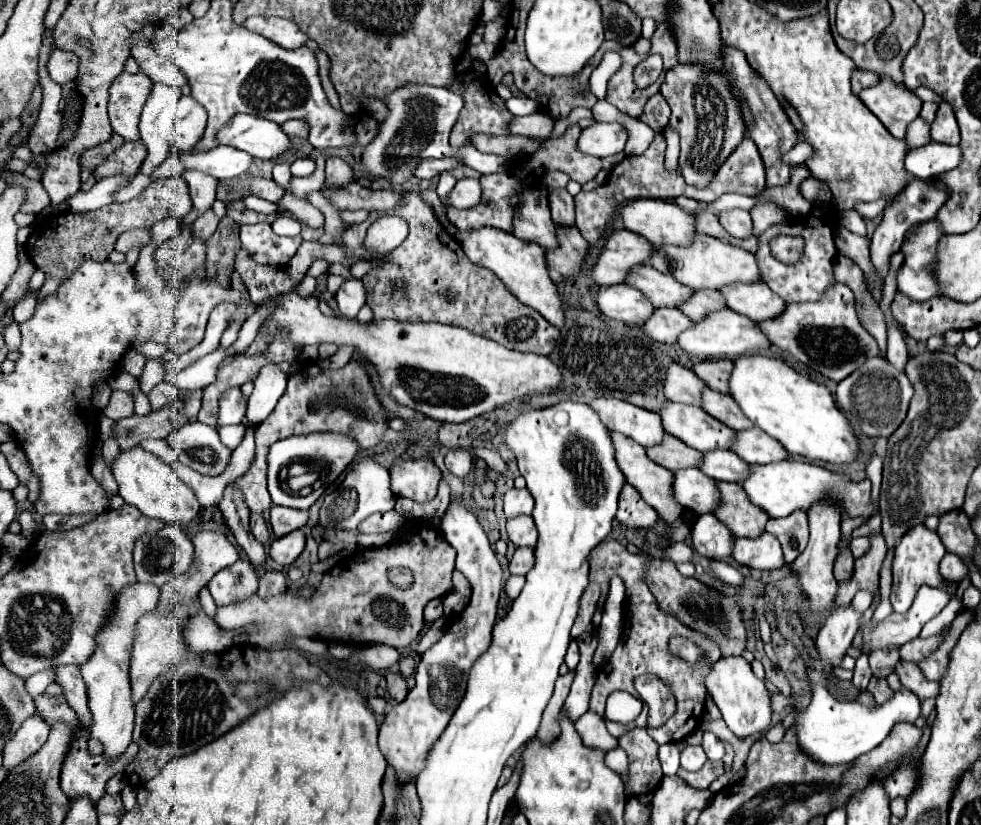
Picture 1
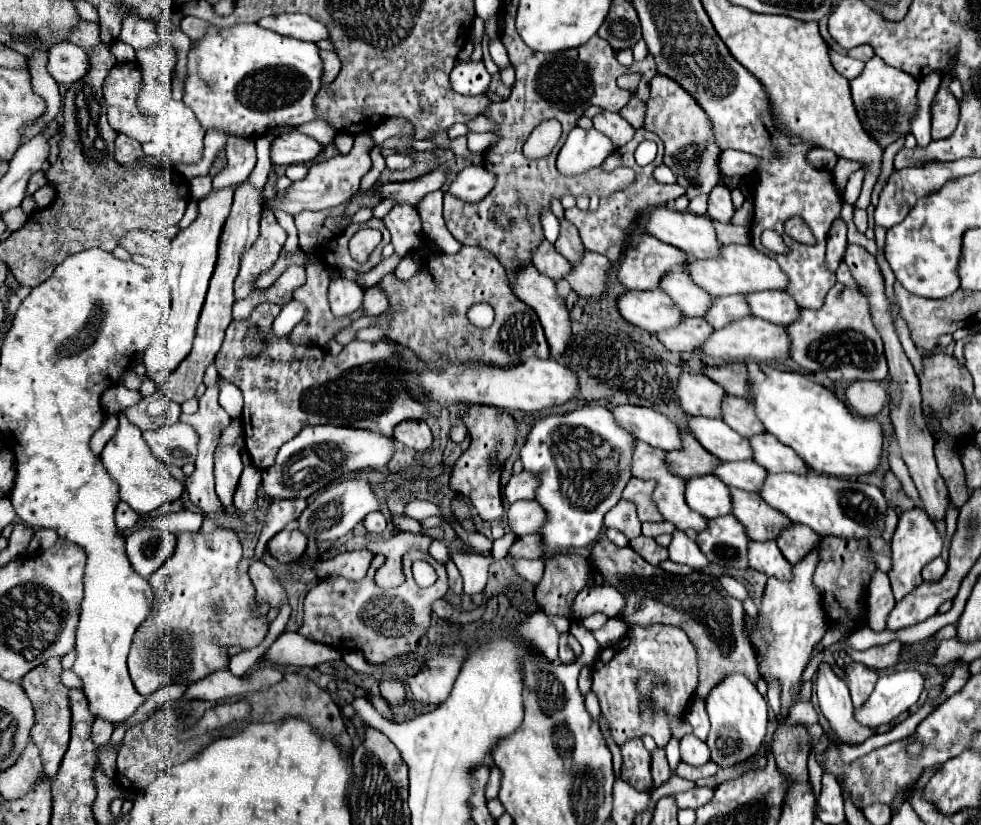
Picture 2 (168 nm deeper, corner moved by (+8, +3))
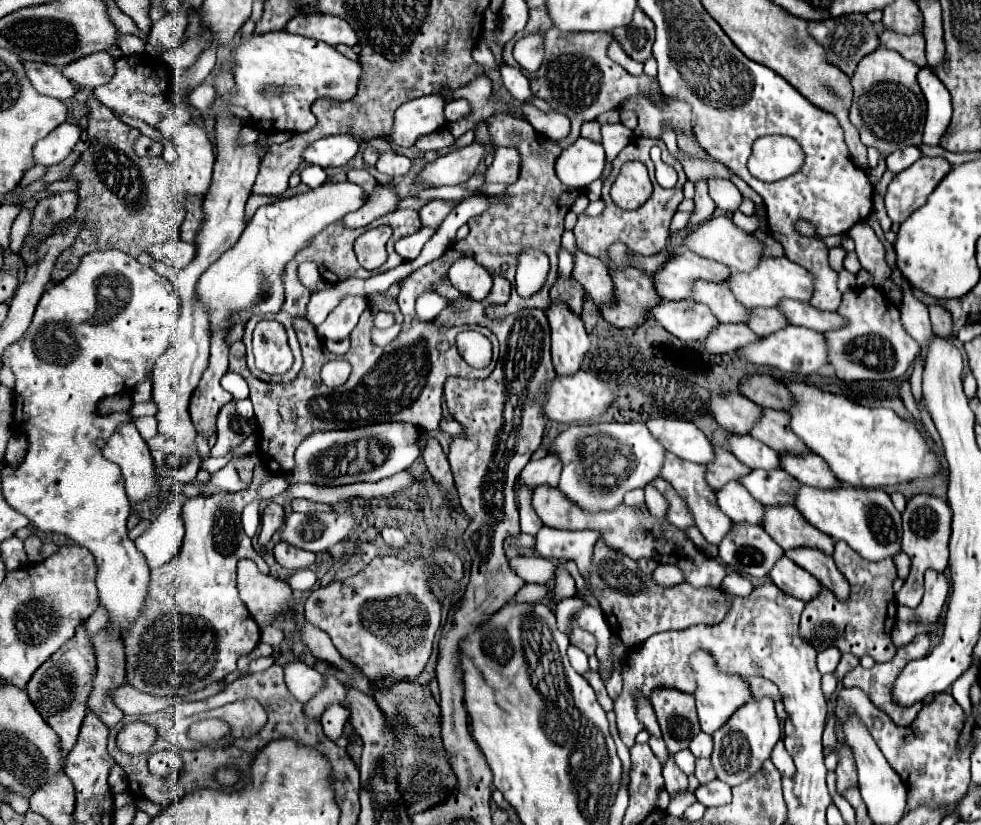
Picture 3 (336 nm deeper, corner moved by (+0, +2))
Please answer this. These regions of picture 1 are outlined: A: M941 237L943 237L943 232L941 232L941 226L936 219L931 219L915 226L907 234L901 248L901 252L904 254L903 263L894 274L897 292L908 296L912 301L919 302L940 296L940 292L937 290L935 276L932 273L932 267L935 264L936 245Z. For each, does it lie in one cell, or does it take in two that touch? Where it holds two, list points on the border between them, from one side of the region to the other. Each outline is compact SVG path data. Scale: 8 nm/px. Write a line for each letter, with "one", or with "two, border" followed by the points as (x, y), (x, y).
A: one

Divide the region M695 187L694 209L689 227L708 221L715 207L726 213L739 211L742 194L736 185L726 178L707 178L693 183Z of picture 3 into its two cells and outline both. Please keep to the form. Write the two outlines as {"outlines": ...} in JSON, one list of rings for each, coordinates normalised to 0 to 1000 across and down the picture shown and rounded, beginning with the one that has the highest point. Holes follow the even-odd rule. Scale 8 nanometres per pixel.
{"outlines":[[[[721,216],[721,221],[729,251],[740,258],[753,256],[757,238],[746,219],[740,216]]],[[[721,217],[712,218],[706,222],[708,227],[707,253],[705,264],[702,265],[702,275],[714,273],[718,268],[722,268],[729,255],[729,246],[724,240]]]]}

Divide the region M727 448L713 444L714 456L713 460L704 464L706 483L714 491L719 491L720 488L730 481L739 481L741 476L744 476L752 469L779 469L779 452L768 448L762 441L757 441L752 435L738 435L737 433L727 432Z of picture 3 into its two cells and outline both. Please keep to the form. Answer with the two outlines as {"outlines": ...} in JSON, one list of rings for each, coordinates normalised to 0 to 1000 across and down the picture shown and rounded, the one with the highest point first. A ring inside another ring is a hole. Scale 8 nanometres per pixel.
{"outlines":[[[[741,524],[741,545],[767,568],[794,568],[794,548],[783,543],[777,535],[772,535],[767,527],[752,527]]],[[[727,538],[728,553],[727,558],[718,562],[720,585],[728,595],[733,595],[734,592],[744,583],[753,583],[755,577],[764,572],[765,566],[752,559],[744,547],[733,538]]]]}

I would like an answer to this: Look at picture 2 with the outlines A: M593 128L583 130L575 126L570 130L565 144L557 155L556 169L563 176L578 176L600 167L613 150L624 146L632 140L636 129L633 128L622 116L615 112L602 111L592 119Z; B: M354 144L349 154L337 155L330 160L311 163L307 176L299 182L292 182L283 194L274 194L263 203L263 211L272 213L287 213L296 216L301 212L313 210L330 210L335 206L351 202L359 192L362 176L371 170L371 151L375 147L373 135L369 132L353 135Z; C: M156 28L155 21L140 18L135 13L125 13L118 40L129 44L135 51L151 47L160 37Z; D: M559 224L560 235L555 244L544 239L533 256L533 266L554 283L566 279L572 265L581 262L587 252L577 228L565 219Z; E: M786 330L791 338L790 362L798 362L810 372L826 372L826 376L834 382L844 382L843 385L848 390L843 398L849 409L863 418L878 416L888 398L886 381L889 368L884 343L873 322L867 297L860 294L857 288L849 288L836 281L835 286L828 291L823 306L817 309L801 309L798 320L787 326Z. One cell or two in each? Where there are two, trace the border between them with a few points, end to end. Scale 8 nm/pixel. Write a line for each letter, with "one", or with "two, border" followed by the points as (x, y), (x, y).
A: two, border (593, 126), (601, 131), (615, 148)
B: one
C: one
D: two, border (554, 244), (555, 249), (571, 265)
E: two, border (885, 382), (866, 378), (856, 379), (845, 384)

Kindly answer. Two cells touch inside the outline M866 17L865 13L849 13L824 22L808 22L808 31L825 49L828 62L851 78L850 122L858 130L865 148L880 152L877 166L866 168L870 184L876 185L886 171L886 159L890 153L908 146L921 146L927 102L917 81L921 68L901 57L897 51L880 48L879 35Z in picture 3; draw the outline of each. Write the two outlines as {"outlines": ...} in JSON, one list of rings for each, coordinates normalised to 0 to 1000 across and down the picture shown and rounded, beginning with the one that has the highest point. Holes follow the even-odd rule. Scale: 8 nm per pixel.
{"outlines":[[[[865,16],[857,18],[857,21],[853,21],[852,23],[841,24],[840,27],[824,27],[825,41],[841,59],[844,75],[848,76],[851,81],[855,81],[866,95],[873,87],[877,73],[887,67],[887,64],[896,57],[896,42],[893,42],[892,36],[890,36],[890,28],[883,21],[882,16]]],[[[895,57],[877,73],[867,93],[870,121],[865,133],[866,148],[875,158],[882,179],[897,184],[894,201],[883,204],[888,224],[893,224],[903,207],[903,193],[907,185],[926,177],[939,177],[945,124],[935,98],[938,84],[933,76],[918,69],[914,62]]]]}

